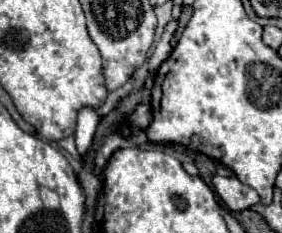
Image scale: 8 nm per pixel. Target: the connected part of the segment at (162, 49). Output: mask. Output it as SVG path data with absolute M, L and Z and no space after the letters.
M171 19L169 25L165 27L165 33L163 33L161 41L157 43L157 47L155 47L155 51L153 51L151 59L149 59L149 71L157 71L157 67L169 57L169 53L171 53L171 43L169 41L171 41L175 29L177 29L177 21Z

